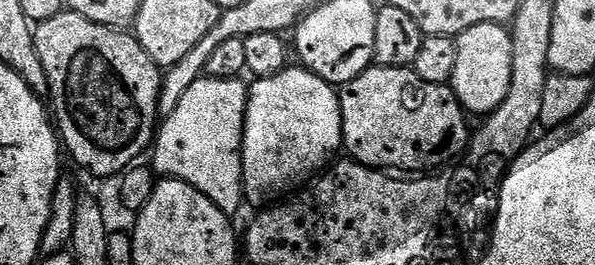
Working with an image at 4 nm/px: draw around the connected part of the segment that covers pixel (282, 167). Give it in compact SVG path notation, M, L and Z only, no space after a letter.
M286 67L279 75L258 77L247 89L249 102L245 108L245 130L241 140L241 188L244 200L248 204L250 201L251 204L257 205L256 207L272 206L302 183L320 174L330 164L329 156L343 145L341 98L338 90L328 81L319 79L319 75L315 75L310 69L293 68Z

